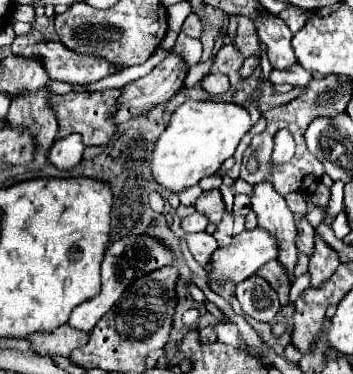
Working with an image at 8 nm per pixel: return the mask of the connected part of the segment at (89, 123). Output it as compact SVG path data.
M121 88L113 90L101 90L101 92L91 92L91 94L63 94L47 96L47 104L55 110L57 124L59 124L59 138L65 138L73 132L81 134L85 146L105 146L113 134L117 132L117 124L111 124L111 112L115 112L115 100L119 100Z

